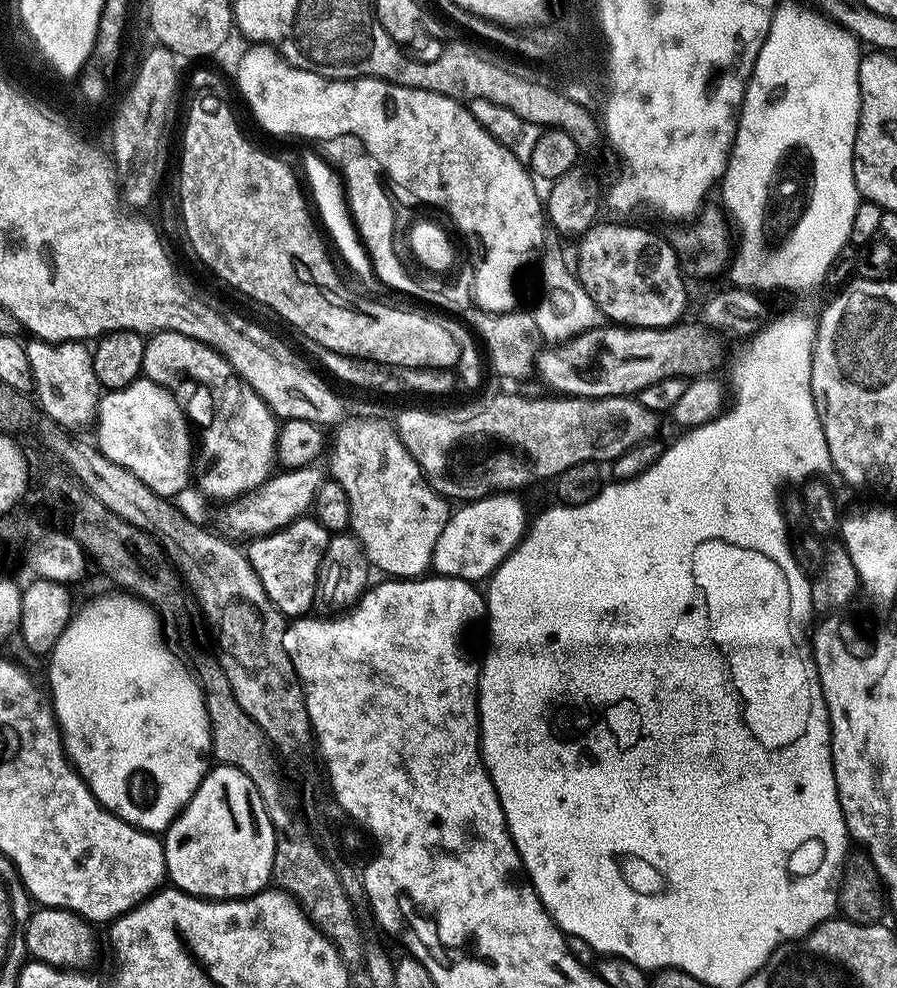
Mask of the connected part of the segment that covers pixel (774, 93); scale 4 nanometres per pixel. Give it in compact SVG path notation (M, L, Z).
M781 3L772 13L770 30L766 34L766 42L762 42L762 50L758 50L758 58L752 67L752 77L744 91L744 101L738 113L736 125L736 141L732 143L732 152L728 156L728 165L718 192L724 195L723 207L727 215L740 227L738 249L730 262L731 283L738 288L749 290L772 290L774 288L812 288L815 284L825 283L828 271L834 258L849 243L849 236L854 222L855 211L858 210L862 197L854 182L854 142L856 127L860 117L860 87L858 86L858 70L862 45L855 36L840 24L828 19L824 13L804 4Z

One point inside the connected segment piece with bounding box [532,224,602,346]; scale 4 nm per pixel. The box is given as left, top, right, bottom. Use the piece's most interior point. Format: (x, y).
(565, 310)

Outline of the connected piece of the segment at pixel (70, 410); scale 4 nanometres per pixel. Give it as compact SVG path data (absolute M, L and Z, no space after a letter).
M29 339L24 345L26 358L30 358L30 370L34 374L34 399L40 409L58 427L73 434L79 428L91 429L100 411L102 389L98 374L94 374L92 348L79 340L67 340L52 344L49 340Z

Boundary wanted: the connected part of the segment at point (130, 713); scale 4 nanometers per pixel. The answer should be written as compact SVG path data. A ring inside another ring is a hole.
M111 590L105 596L96 596L84 609L77 611L73 615L72 621L66 626L66 630L62 630L62 634L58 638L58 642L54 647L50 655L47 657L46 663L48 663L48 684L52 687L52 700L50 696L50 707L53 712L56 713L56 722L60 725L60 738L64 746L64 755L68 757L69 764L75 768L76 773L84 779L84 784L94 794L94 798L99 802L100 806L106 809L107 812L112 812L118 819L125 820L127 824L133 824L136 828L141 828L143 832L150 832L153 834L163 834L168 831L168 827L172 825L173 820L179 816L180 811L188 805L190 798L198 790L198 786L202 782L204 775L208 773L210 767L210 757L212 756L212 731L210 730L210 718L208 717L208 711L206 710L206 702L204 701L204 691L200 688L199 682L197 682L195 676L192 674L192 669L177 653L174 651L171 644L164 639L164 630L162 627L162 621L155 608L151 604L148 604L145 600L140 599L138 596L133 596L132 593L123 590Z

